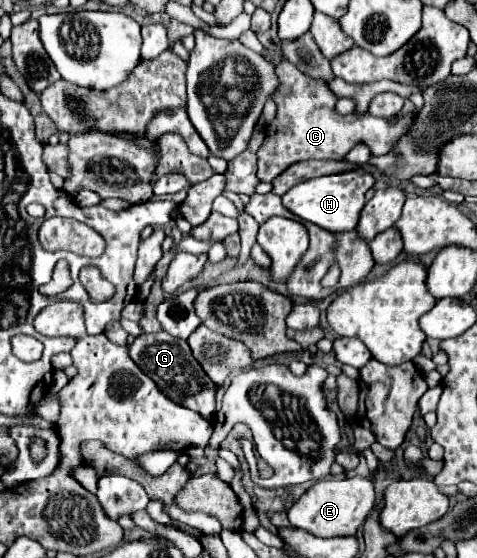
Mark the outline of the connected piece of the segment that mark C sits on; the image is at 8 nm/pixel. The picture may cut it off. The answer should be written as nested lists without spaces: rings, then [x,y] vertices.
[[[286,60],[278,64],[276,74],[280,80],[280,86],[274,94],[278,114],[274,122],[268,126],[266,140],[262,148],[258,150],[258,178],[262,182],[272,182],[294,162],[302,162],[310,158],[342,160],[358,142],[366,142],[374,156],[388,154],[390,150],[394,150],[398,140],[410,132],[410,126],[414,124],[414,118],[418,116],[418,110],[408,112],[396,122],[370,116],[370,114],[342,116],[334,112],[336,96],[324,82],[314,82],[302,76],[302,72]]]

